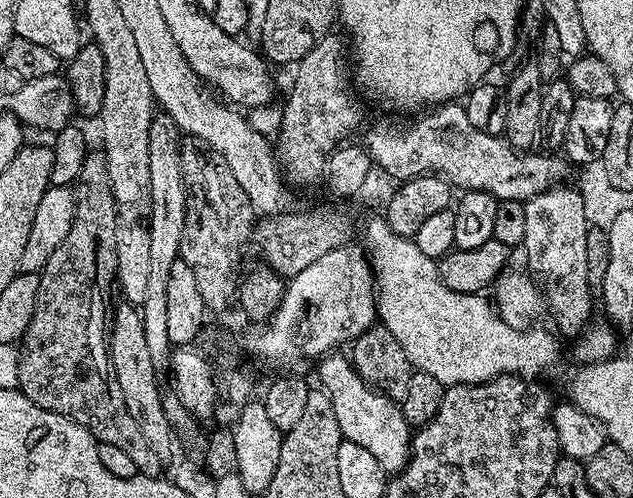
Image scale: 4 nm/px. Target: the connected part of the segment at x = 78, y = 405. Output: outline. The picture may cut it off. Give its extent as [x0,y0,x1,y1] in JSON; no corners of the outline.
[18,154,163,479]

